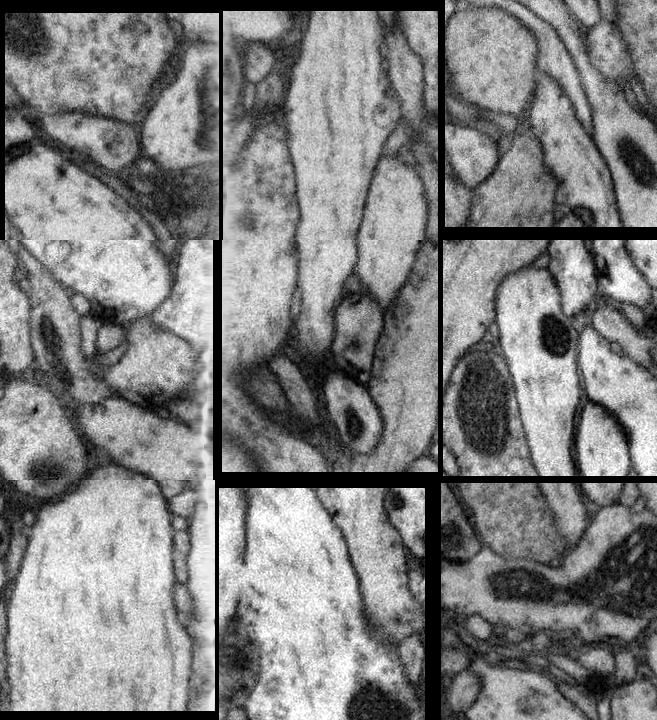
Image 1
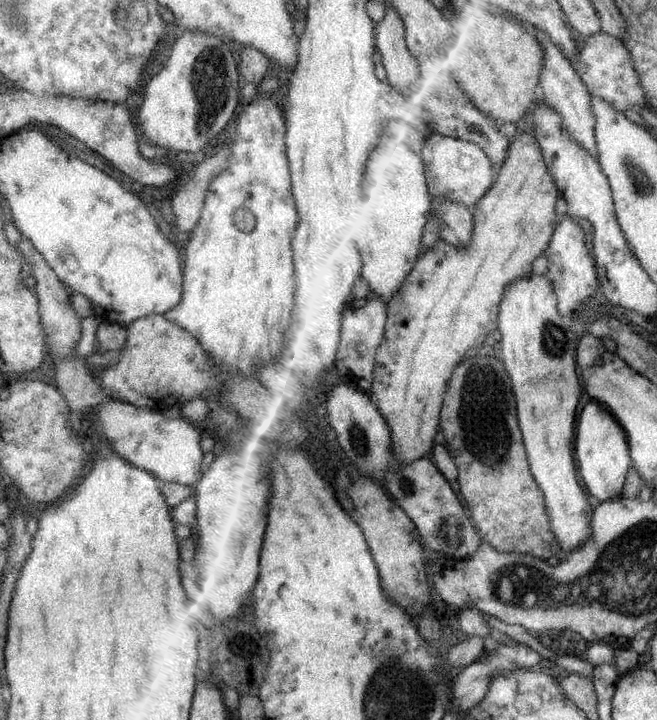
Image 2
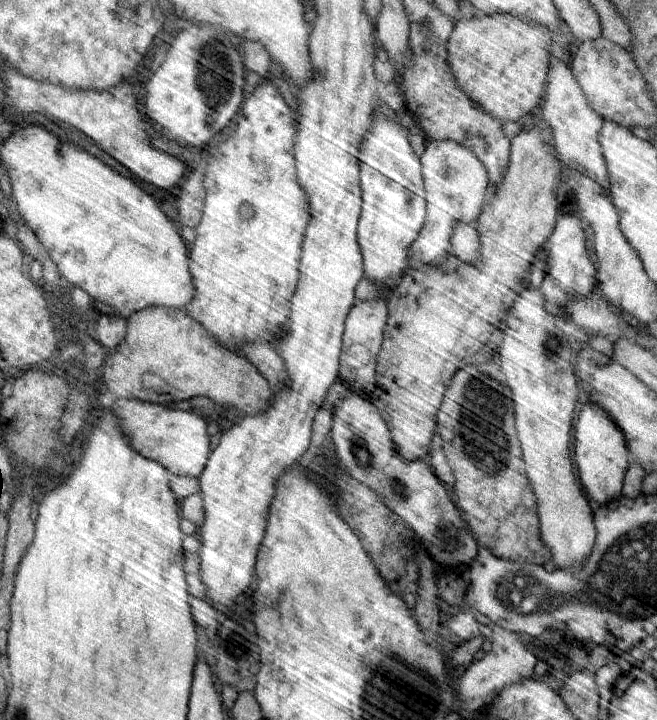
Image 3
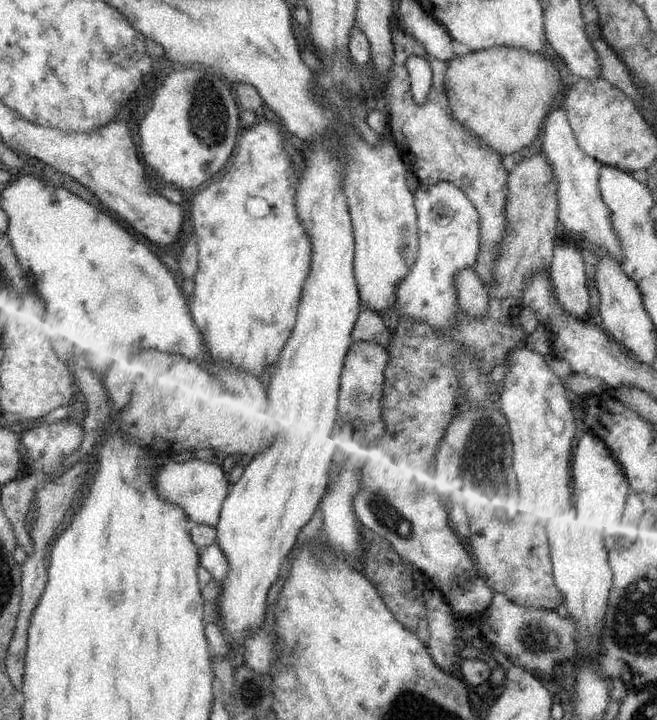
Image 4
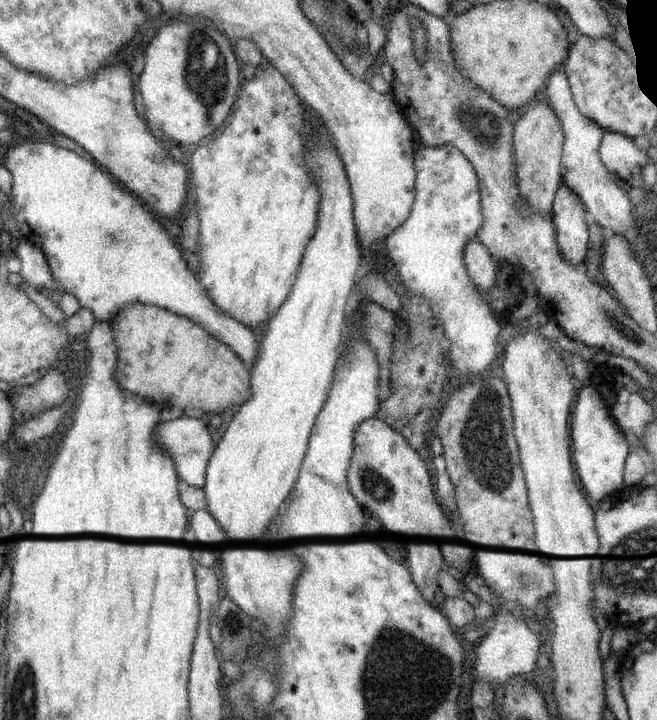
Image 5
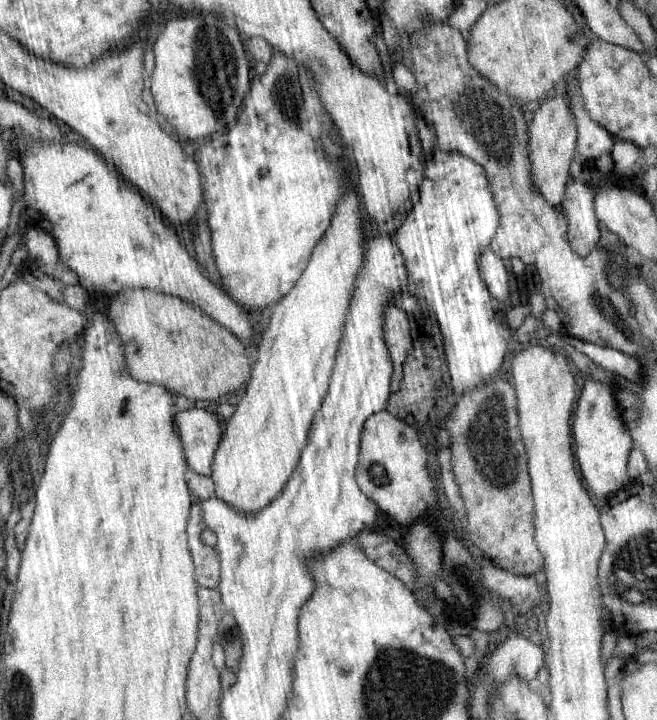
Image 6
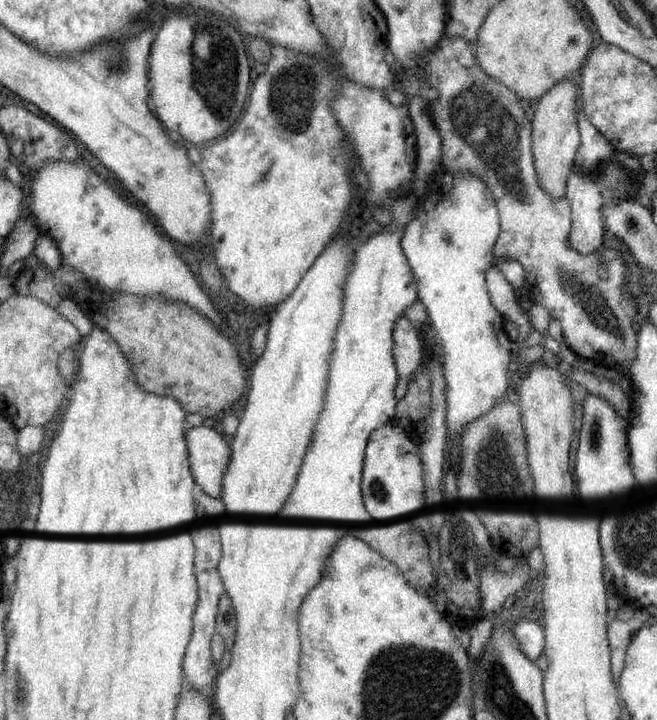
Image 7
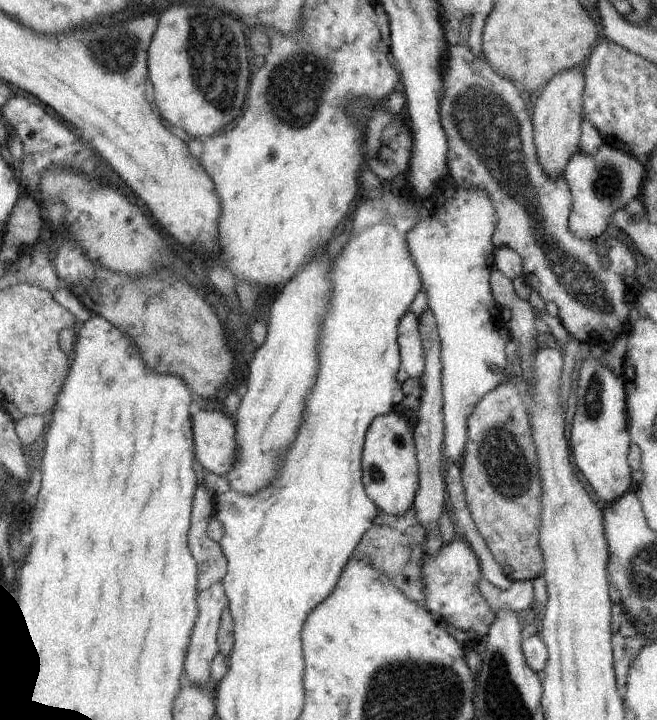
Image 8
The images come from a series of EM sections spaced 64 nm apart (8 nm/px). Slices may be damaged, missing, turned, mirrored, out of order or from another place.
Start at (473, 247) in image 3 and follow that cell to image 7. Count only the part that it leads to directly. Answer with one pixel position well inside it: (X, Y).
(504, 297)

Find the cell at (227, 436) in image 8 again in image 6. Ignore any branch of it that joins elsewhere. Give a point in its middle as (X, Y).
(201, 430)

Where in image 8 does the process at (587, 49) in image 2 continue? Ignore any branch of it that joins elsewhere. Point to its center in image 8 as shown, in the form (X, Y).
(626, 98)

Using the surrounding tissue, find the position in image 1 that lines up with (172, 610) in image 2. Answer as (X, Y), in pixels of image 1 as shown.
(168, 599)

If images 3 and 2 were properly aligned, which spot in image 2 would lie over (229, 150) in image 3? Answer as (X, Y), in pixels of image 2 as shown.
(226, 156)

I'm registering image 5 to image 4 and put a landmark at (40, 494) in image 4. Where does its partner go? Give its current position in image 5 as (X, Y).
(24, 451)

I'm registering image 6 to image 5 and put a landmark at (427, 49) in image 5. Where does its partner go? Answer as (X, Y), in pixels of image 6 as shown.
(438, 50)

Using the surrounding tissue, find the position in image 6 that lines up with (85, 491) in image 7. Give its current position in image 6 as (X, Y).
(84, 476)

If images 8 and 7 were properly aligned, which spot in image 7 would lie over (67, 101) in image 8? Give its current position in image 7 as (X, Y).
(68, 107)

